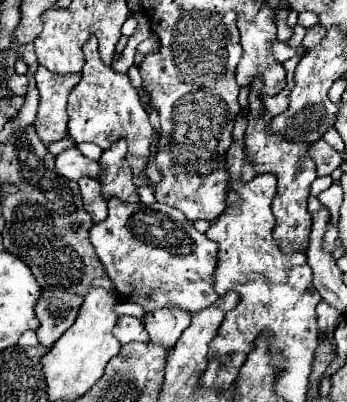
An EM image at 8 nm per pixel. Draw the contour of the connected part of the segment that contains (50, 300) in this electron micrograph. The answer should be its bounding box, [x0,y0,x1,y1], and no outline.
[20,289,82,347]

